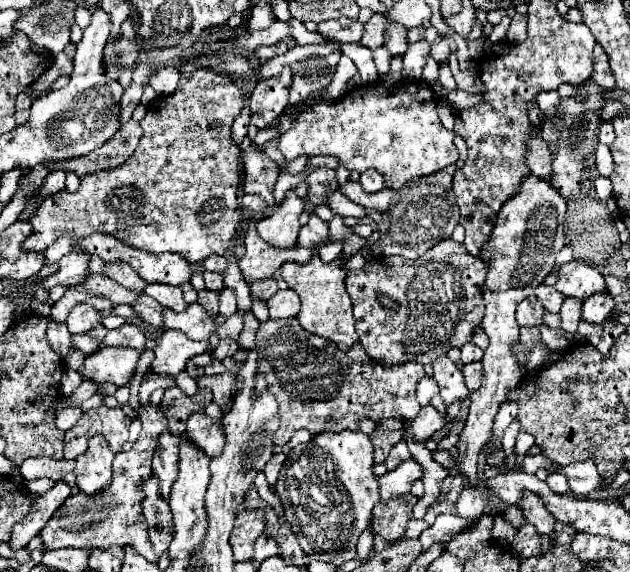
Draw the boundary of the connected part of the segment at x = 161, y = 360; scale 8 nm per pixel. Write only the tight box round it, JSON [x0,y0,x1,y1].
[151,330,209,376]

